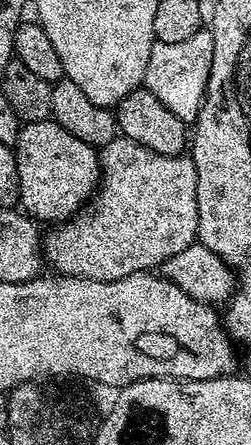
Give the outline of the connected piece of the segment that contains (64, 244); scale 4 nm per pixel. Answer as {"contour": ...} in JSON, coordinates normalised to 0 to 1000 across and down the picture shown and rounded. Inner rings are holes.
{"contour":[[[478,301],[398,335],[410,389],[402,411],[351,472],[327,472],[283,494],[231,501],[171,530],[171,575],[215,613],[251,620],[327,620],[378,634],[442,634],[506,625],[542,611],[637,604],[713,562],[745,562],[785,537],[793,463],[785,402],[765,348],[653,351],[554,328],[522,310]]]}

